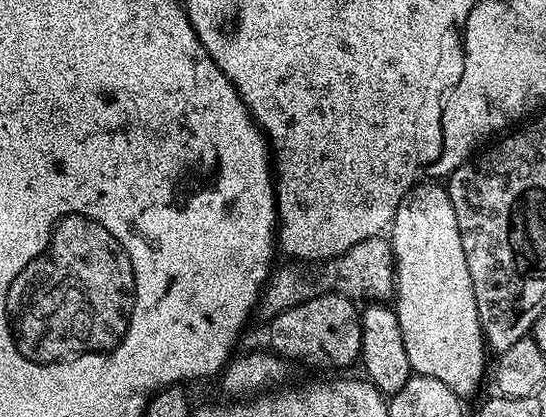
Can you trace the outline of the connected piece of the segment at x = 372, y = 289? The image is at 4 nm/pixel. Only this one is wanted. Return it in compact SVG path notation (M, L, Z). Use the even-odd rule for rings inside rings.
M377 235L376 237L372 237L368 241L360 241L360 245L352 245L352 249L348 249L344 253L340 253L336 257L332 257L331 259L327 259L321 263L302 263L301 266L299 266L300 268L299 271L297 271L297 269L294 268L297 266L294 265L286 265L286 266L290 267L280 268L281 266L279 266L277 270L275 270L273 274L271 274L270 278L267 279L265 287L262 288L262 294L259 298L258 306L256 308L256 315L257 318L260 317L263 319L263 321L269 321L271 319L275 319L275 317L277 317L280 313L284 313L288 309L292 309L296 305L300 305L301 303L303 303L304 301L308 301L312 297L320 297L321 295L328 295L333 293L336 295L342 295L346 299L353 299L355 301L361 301L361 299L367 299L365 302L370 305L382 305L385 304L387 300L389 300L386 299L389 297L389 295L391 298L391 296L395 294L394 276L396 274L396 264L394 262L394 253L390 249L389 238L383 237L382 235Z

